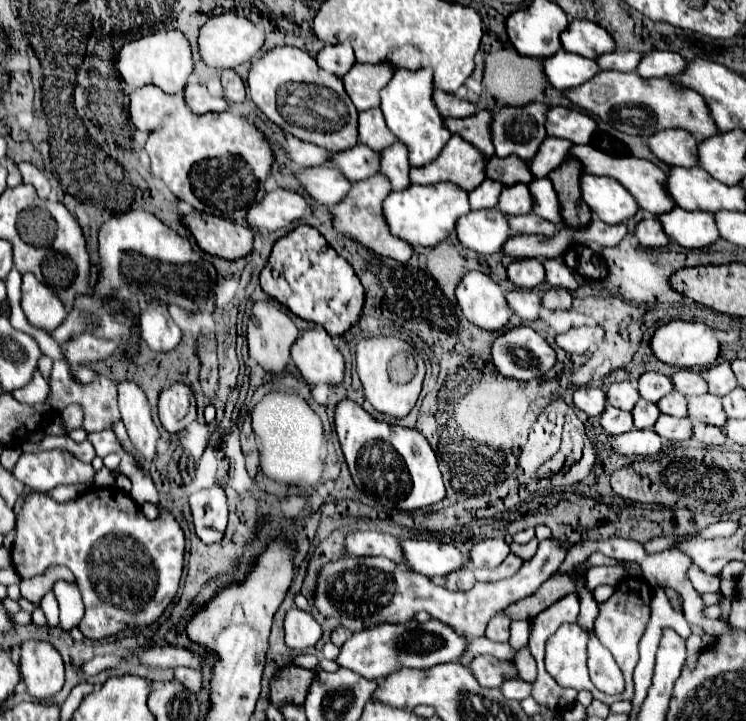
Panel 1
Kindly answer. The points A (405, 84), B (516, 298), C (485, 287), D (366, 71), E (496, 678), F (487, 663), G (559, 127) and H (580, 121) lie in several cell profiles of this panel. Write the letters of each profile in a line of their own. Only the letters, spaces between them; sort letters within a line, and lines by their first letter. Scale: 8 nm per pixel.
A
B
C
D
E F
G H

